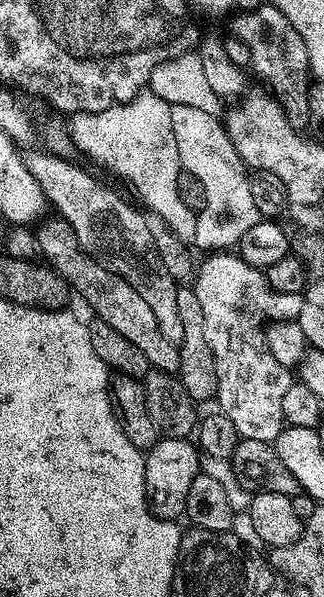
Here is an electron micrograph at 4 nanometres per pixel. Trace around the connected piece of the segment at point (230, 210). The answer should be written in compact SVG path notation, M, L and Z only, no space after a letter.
M188 104L171 106L171 114L181 169L187 170L200 180L207 197L203 210L197 213L193 245L206 250L202 252L222 252L227 248L237 247L242 232L252 228L256 221L256 211L252 204L247 175L238 174L240 159L225 125L217 113L204 108L192 108Z

